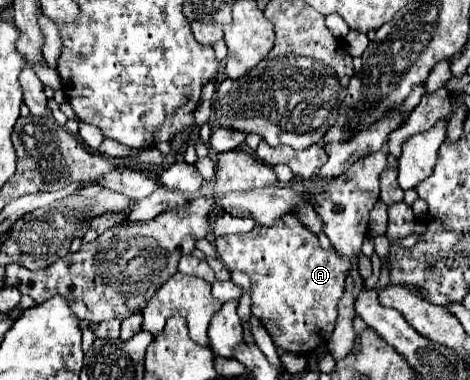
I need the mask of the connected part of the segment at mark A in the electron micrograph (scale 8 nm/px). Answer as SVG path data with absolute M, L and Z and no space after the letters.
M295 215L283 217L281 221L277 221L277 223L271 225L271 227L259 227L259 225L255 225L253 231L243 233L243 235L219 237L219 239L215 241L215 247L217 247L219 259L225 263L225 267L227 267L229 271L243 271L243 273L249 275L249 279L251 279L251 313L263 323L263 327L267 329L267 333L271 335L271 339L273 339L275 345L279 345L279 347L283 347L283 349L287 349L287 351L291 351L291 353L309 353L309 351L313 351L315 347L319 347L319 345L323 345L325 341L331 339L331 333L333 333L335 321L337 321L337 311L339 311L339 309L337 309L337 303L339 303L339 299L341 299L341 295L343 295L343 289L345 289L345 279L347 279L347 271L349 271L349 261L345 261L345 257L337 257L333 251L323 251L321 245L319 245L317 235L311 233Z

